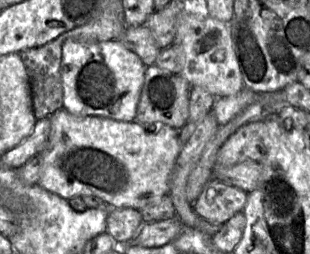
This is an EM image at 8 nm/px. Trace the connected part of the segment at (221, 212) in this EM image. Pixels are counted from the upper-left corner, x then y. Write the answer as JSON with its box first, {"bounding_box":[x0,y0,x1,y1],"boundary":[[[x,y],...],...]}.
{"bounding_box":[193,178,248,225],"boundary":[[[211,178],[193,203],[194,212],[211,224],[224,225],[246,205],[248,194],[236,187]]]}

